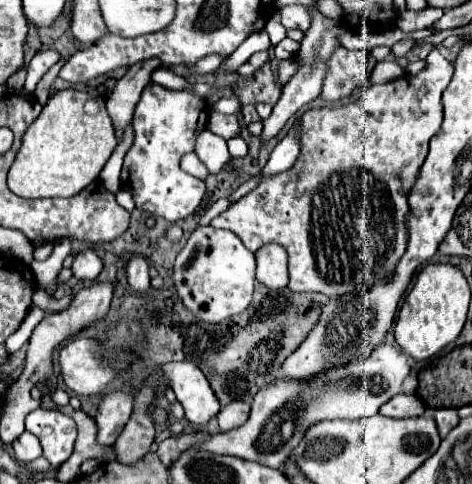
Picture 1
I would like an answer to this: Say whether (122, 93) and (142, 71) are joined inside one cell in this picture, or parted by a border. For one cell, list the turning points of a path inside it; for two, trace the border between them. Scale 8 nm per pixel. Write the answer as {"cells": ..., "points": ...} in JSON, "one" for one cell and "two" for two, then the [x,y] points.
{"cells":"one","points":[[132,82]]}

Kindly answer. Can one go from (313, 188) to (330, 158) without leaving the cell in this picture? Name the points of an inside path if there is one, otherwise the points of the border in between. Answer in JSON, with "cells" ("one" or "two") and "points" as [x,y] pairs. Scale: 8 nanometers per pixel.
{"cells":"one","points":[[323,176]]}

